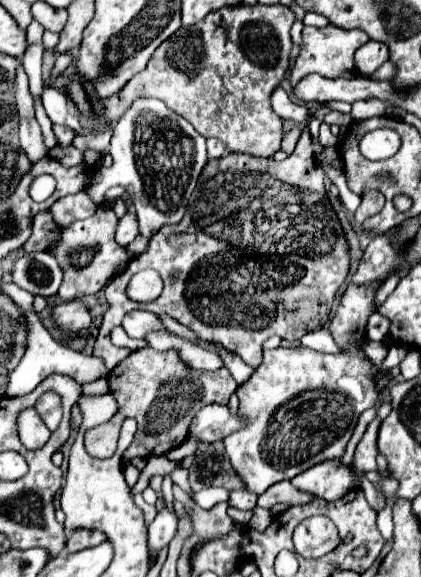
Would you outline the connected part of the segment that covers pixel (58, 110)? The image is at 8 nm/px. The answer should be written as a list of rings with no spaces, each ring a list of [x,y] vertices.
[[[44,79],[42,103],[44,103],[44,109],[46,109],[46,113],[48,113],[48,117],[50,117],[52,123],[66,125],[66,127],[74,129],[78,135],[81,135],[82,125],[80,125],[78,117],[68,111],[68,99],[66,99],[66,95],[60,93],[50,79]]]

